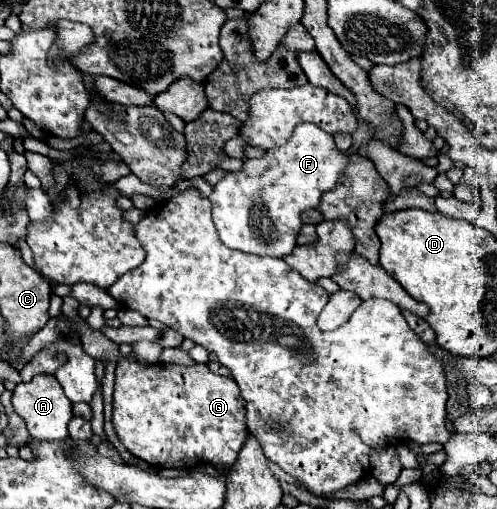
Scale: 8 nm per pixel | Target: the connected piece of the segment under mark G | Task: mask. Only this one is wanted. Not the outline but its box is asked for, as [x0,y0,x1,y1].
[112,360,248,468]

